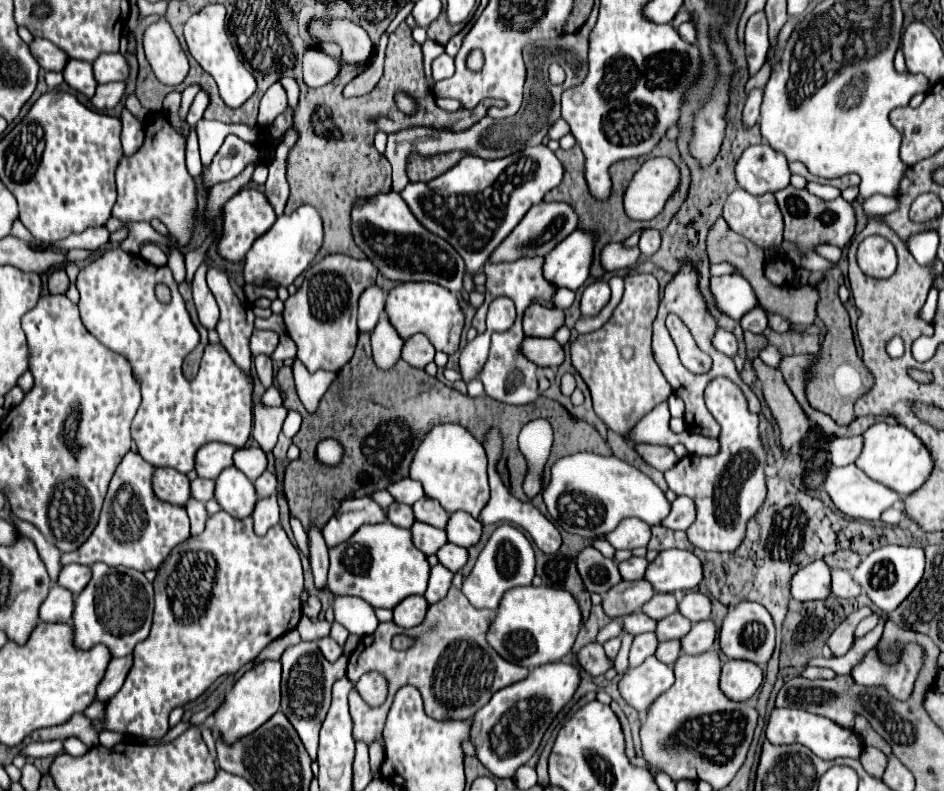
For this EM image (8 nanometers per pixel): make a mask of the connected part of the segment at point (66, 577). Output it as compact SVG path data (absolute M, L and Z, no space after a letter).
M68 564L68 566L62 566L60 576L58 576L58 584L68 588L70 592L80 594L84 590L84 584L88 584L90 576L92 576L92 568L90 566Z

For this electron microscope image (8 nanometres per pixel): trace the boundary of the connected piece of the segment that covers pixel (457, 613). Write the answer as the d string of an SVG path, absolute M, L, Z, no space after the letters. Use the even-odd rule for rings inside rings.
M450 588L444 600L428 608L426 620L420 626L404 629L394 622L384 622L376 628L374 634L364 636L350 658L348 678L356 682L362 674L376 670L386 674L390 682L390 692L388 692L386 704L378 708L370 708L358 694L350 694L350 714L354 718L354 740L364 740L366 744L370 744L374 738L378 738L382 742L386 710L392 706L396 690L406 684L412 684L420 690L428 716L436 720L448 720L448 718L464 720L468 716L474 716L474 712L480 710L494 696L496 690L526 678L528 668L522 668L518 664L504 660L500 654L496 654L494 648L490 648L486 634L488 634L488 628L492 626L494 614L496 612L492 610L472 608L468 598L460 590ZM400 632L414 638L414 644L402 652L390 646L392 636Z

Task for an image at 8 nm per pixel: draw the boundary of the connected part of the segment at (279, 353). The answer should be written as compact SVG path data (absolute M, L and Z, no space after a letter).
M288 334L280 336L280 344L278 344L276 352L270 358L272 360L280 360L280 362L284 362L286 358L296 358L296 344L288 338Z

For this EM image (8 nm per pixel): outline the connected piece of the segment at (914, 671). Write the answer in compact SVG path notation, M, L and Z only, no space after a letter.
M910 642L902 648L898 662L886 664L880 658L878 648L872 648L852 668L850 676L858 684L884 688L896 700L908 700L908 696L912 696L912 686L922 670L924 656L924 648L916 642Z

